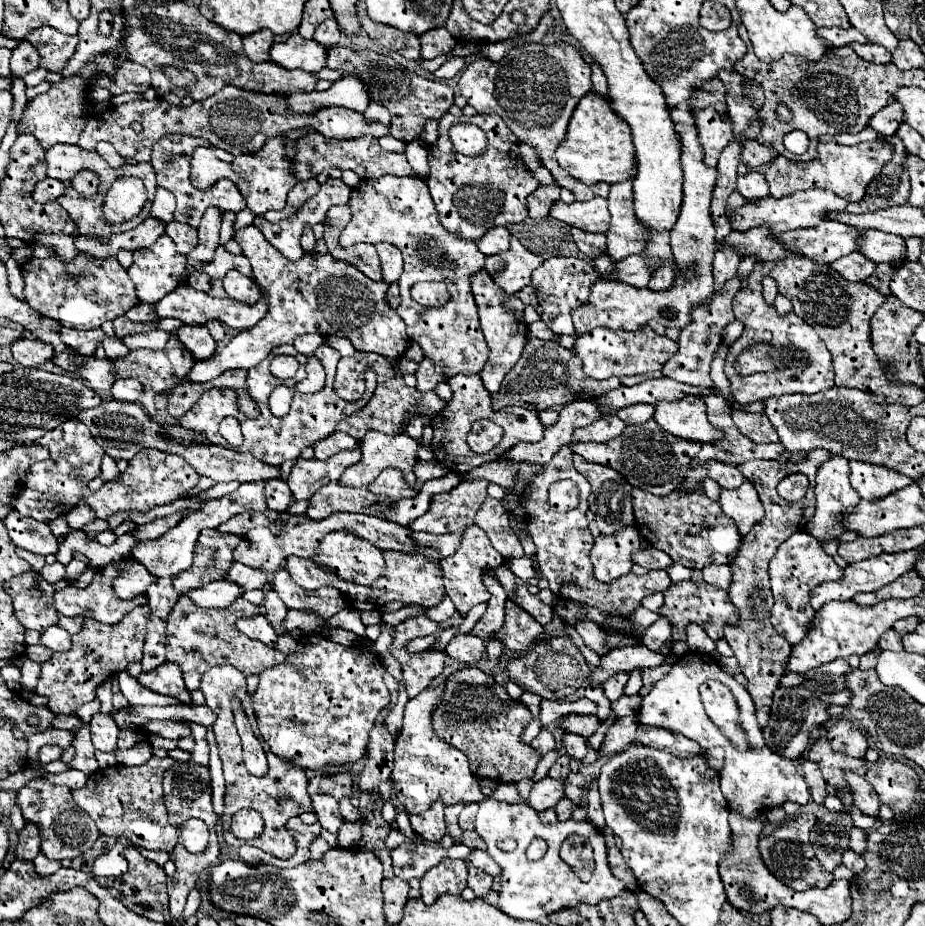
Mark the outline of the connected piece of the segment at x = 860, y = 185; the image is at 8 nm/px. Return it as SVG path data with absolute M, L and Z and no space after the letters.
M821 135L821 143L817 151L819 151L817 159L807 161L807 163L791 161L781 155L773 159L765 171L765 179L769 183L771 197L781 199L797 191L819 187L819 189L831 189L833 193L845 197L847 201L861 201L865 197L867 185L881 173L881 167L885 167L885 163L893 159L893 147L889 147L889 141L881 137L869 143L857 143L857 145L845 147L845 145L835 143L831 135Z

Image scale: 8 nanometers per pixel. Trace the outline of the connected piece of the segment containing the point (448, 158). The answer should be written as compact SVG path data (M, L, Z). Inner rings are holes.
M445 113L439 119L439 139L429 145L429 167L431 175L427 179L427 185L431 189L441 225L449 233L473 241L481 239L481 235L485 235L489 227L521 223L527 217L525 197L539 187L539 181L533 179L519 155L519 143L515 135L497 115L453 117L451 113ZM455 123L475 123L485 131L489 143L487 151L481 157L471 159L453 149L447 131Z

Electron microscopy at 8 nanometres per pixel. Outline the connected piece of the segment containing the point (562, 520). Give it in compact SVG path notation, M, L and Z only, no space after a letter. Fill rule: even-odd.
M569 447L561 449L545 465L545 471L533 479L533 491L529 495L529 505L527 505L527 513L529 513L527 523L529 523L529 533L533 537L533 543L537 545L535 553L537 553L537 559L539 559L541 575L549 581L549 589L553 591L555 597L567 599L567 601L577 601L577 603L587 603L587 605L599 609L601 613L609 615L607 617L607 627L617 627L617 631L633 629L633 623L629 621L629 615L633 615L633 611L641 605L643 597L669 589L669 585L671 585L669 575L663 569L653 569L645 575L629 573L621 579L615 579L613 583L601 583L601 581L595 579L593 565L589 561L589 551L593 549L593 535L587 527L589 525L587 519L585 519L587 497L591 493L591 485L579 471L575 471L571 457L573 457L573 453L571 453ZM559 479L573 479L579 487L581 501L571 513L557 513L547 503L547 487L551 483L559 481Z

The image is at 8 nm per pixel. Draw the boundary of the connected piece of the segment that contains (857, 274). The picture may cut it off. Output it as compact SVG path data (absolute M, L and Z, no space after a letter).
M853 251L851 255L837 259L835 263L831 263L831 267L849 281L863 281L869 275L873 275L873 271L877 271L877 263L865 259L865 255L861 255L859 251Z

